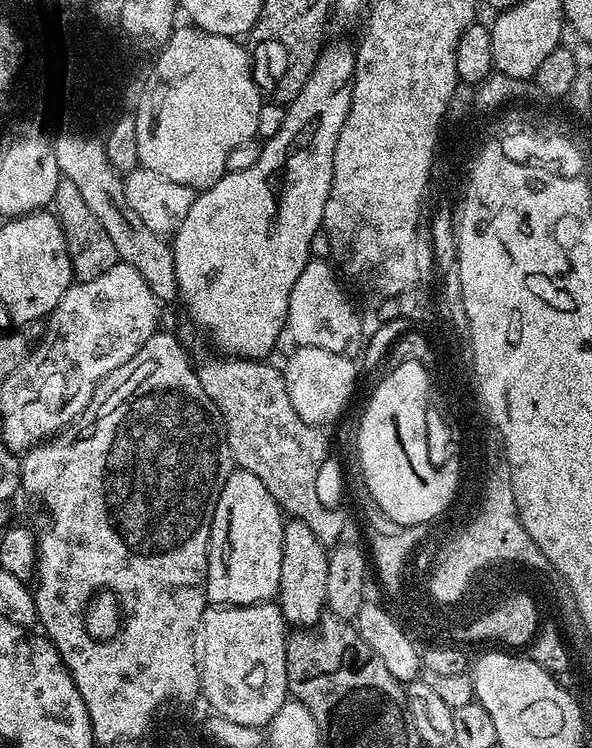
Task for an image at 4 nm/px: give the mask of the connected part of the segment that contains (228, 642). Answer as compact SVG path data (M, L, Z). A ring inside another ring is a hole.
M276 602L205 607L201 622L200 692L208 699L215 715L258 729L272 723L274 714L278 714L278 710L290 696L286 682L286 646L289 633L284 632L284 628L286 629L286 621L280 613L279 603Z

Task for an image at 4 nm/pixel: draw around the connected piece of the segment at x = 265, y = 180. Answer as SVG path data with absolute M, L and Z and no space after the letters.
M325 43L320 50L320 57L316 60L310 78L306 78L306 86L302 86L302 90L298 90L298 94L292 99L292 103L284 109L282 130L278 130L278 134L274 134L274 138L263 141L258 154L258 162L254 162L254 166L250 166L246 170L225 172L221 180L214 182L214 186L205 188L197 194L194 198L194 206L190 206L185 220L182 221L182 226L178 226L178 230L171 237L174 278L178 282L176 295L179 303L181 305L184 303L189 318L220 347L217 349L221 353L239 356L242 360L264 360L271 357L268 355L271 354L272 347L279 342L280 335L285 335L291 290L294 289L294 282L297 281L298 276L302 273L303 268L307 266L312 256L310 238L314 238L314 234L321 231L324 223L326 198L330 198L330 186L334 174L334 146L338 146L338 134L342 134L342 122L346 122L346 114L352 105L352 79L355 73L355 47L351 43L349 45Z

